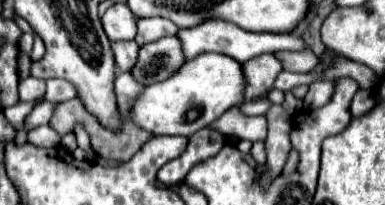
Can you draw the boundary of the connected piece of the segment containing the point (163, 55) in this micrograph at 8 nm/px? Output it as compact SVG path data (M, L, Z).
M164 38L140 48L136 70L132 76L142 84L154 84L170 78L186 62L178 38Z

